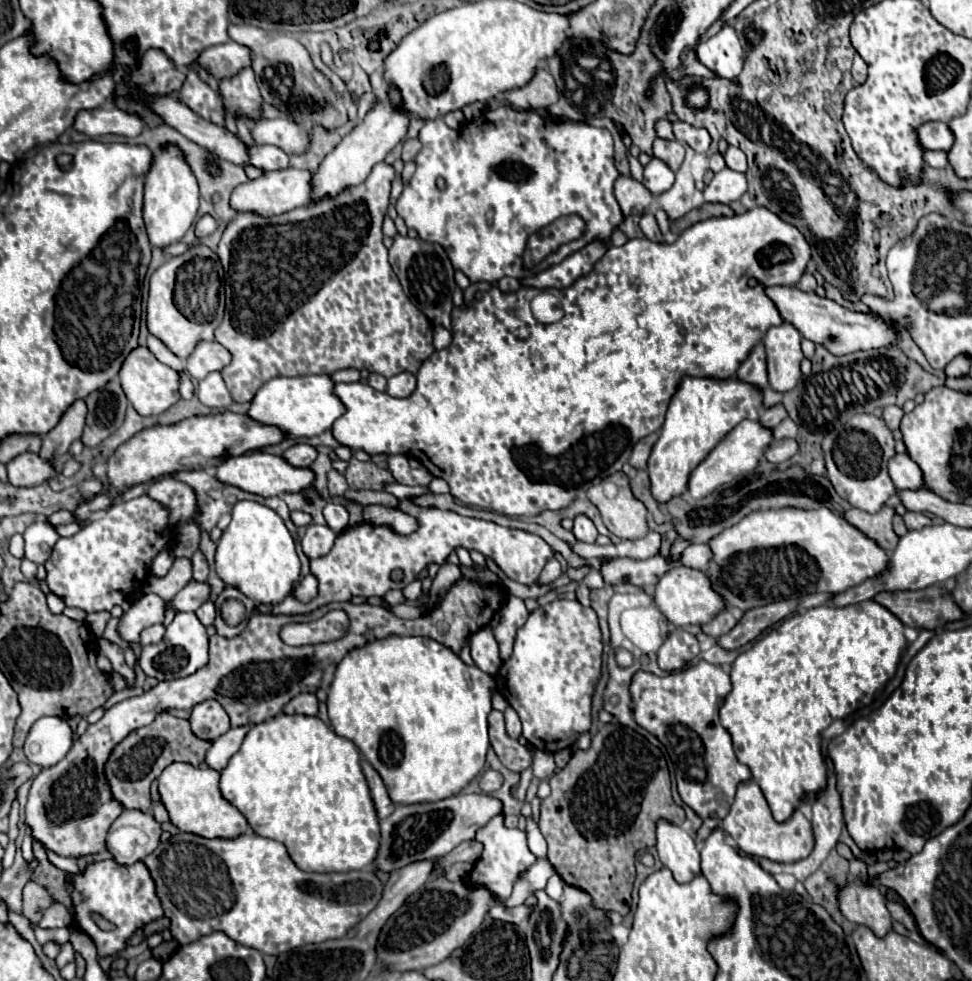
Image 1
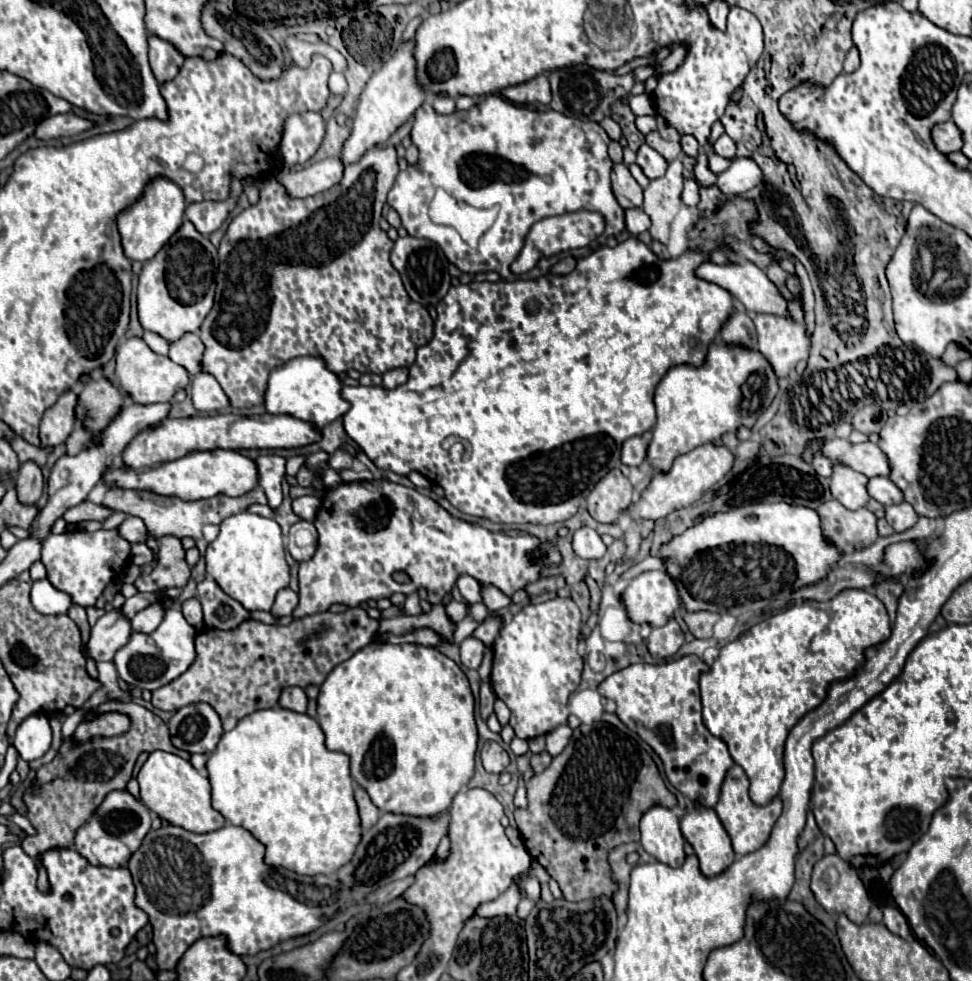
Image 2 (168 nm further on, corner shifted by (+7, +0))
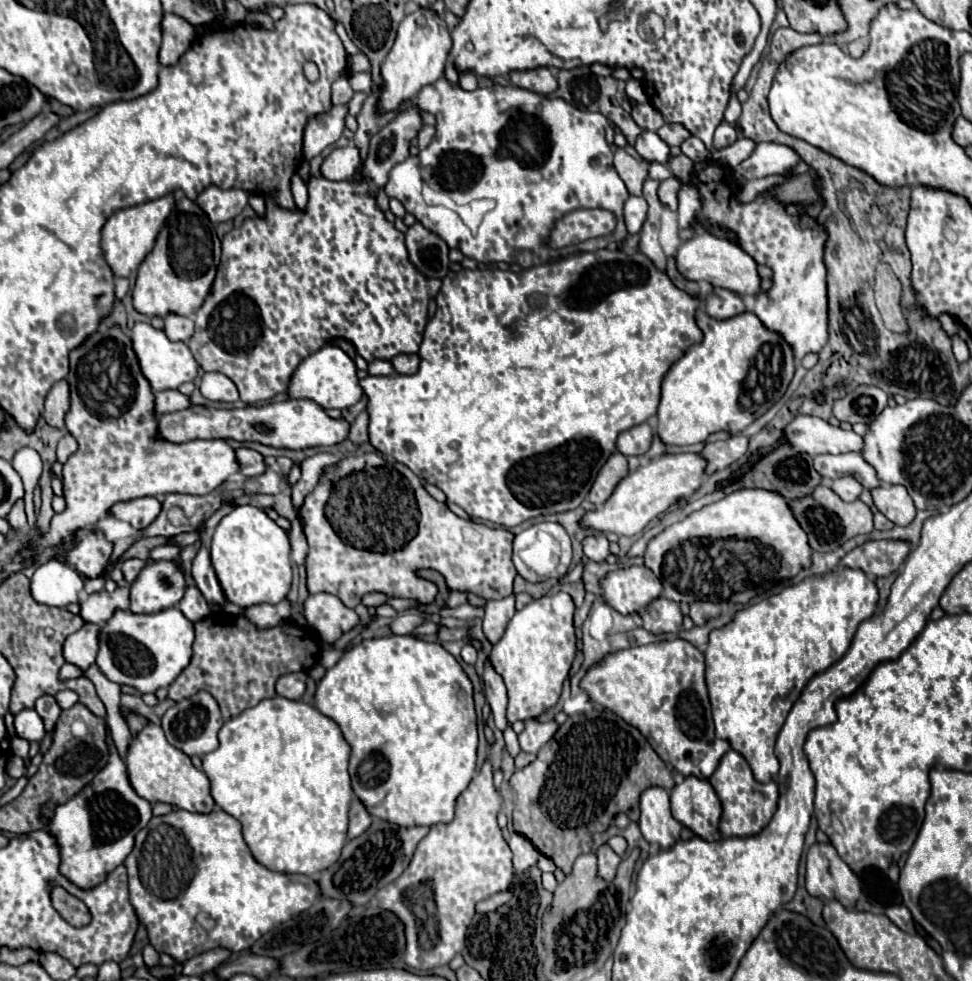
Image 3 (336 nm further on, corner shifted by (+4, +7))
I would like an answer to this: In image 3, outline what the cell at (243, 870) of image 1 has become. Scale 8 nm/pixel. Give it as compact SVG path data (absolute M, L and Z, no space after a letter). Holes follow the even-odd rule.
M173 810L165 816L153 816L149 824L137 832L135 846L125 858L125 868L129 874L129 900L139 922L147 928L149 944L157 948L157 952L167 952L179 962L219 946L231 952L245 952L271 928L311 908L319 896L313 878L303 874L279 874L255 862L241 836L239 820L223 810L213 810L209 814ZM201 914L213 920L213 928L203 928L197 922Z

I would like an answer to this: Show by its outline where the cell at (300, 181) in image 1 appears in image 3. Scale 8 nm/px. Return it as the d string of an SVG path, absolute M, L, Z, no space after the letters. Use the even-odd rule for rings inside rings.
M349 144L345 148L335 148L323 162L321 172L327 180L351 180L359 164L361 164L359 148Z

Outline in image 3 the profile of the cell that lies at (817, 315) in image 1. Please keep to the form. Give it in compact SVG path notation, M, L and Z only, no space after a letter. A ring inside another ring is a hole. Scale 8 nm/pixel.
M699 230L691 240L683 242L677 248L675 264L677 264L679 274L687 280L695 280L695 282L705 280L713 286L727 288L727 290L739 292L739 294L757 294L759 292L761 280L757 274L755 260L747 252L741 252L741 248L737 248L737 244L733 244L725 238L717 238L717 236L709 234L707 230Z

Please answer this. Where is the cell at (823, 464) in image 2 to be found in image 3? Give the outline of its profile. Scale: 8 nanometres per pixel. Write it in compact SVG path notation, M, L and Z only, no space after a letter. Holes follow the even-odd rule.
M845 452L845 454L819 454L813 458L815 470L825 480L835 480L841 476L853 476L857 478L867 490L881 486L881 480L877 480L877 474L869 464L865 464L863 456L859 452Z

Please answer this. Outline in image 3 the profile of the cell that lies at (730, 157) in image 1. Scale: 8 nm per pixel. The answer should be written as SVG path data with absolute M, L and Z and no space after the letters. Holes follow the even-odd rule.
M721 122L713 136L713 150L721 150L737 140L737 130L729 122Z

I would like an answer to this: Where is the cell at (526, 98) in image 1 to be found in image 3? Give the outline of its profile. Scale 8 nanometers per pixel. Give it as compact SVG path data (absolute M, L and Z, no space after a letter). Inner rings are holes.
M533 68L533 70L517 70L509 74L509 82L517 88L525 88L543 96L549 96L557 90L557 78L549 68Z

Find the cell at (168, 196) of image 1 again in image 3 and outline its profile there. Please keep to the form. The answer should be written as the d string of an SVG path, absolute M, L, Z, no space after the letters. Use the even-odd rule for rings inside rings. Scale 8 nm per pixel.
M163 196L151 202L143 202L137 204L135 208L123 208L117 210L109 216L109 220L105 222L103 230L101 230L101 250L103 250L103 258L109 264L113 276L131 276L131 272L135 272L141 264L141 260L149 254L149 250L155 244L155 238L165 222L165 218L169 216L169 212L173 210L173 196Z

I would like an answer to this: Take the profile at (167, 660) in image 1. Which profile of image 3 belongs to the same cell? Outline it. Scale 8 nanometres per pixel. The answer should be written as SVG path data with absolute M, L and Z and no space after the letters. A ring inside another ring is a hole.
M167 608L155 614L133 614L131 610L115 610L113 616L101 624L99 630L99 654L97 666L111 682L137 688L141 694L157 692L163 686L169 686L189 664L193 644L193 622L189 622L179 608Z

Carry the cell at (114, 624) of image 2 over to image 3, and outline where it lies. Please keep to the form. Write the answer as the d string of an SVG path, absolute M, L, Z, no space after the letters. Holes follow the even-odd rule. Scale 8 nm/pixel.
M85 624L63 644L63 658L81 670L87 670L97 656L97 624Z

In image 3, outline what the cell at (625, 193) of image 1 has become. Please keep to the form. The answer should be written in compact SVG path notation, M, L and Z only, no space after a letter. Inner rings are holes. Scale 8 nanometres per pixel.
M627 144L623 148L617 148L617 152L615 152L615 170L621 176L621 180L625 182L629 194L641 196L641 186L647 178L649 162L645 158L641 158L631 144Z

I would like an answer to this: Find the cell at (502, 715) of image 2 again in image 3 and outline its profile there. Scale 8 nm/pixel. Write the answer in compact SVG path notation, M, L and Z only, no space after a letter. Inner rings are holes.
M485 660L485 672L483 672L483 682L485 682L485 696L491 706L495 726L503 732L507 728L507 718L505 718L505 708L507 708L507 690L503 684L503 678L495 672L489 660Z

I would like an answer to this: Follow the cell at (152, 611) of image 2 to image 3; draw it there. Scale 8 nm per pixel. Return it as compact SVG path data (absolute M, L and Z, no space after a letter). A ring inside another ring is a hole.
M151 560L131 584L129 610L135 614L153 614L177 606L185 594L185 578L179 562Z

